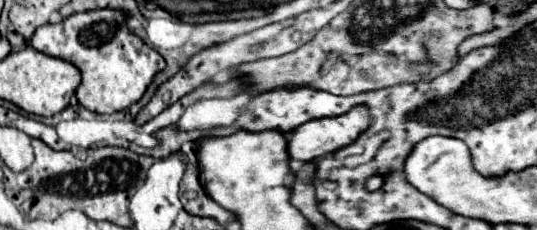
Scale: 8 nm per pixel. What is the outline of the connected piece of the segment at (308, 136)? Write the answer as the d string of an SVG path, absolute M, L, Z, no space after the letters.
M354 107L348 113L338 115L338 117L322 117L322 119L306 121L298 129L294 129L292 139L288 141L288 153L292 159L298 159L298 161L322 159L324 155L334 153L334 151L354 143L358 139L358 135L368 129L368 125L370 125L370 115L368 115L366 107Z

